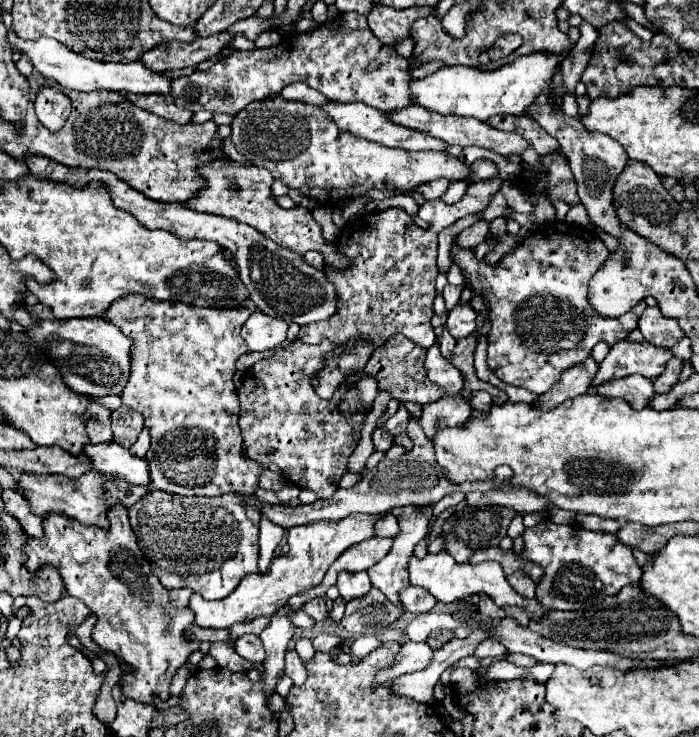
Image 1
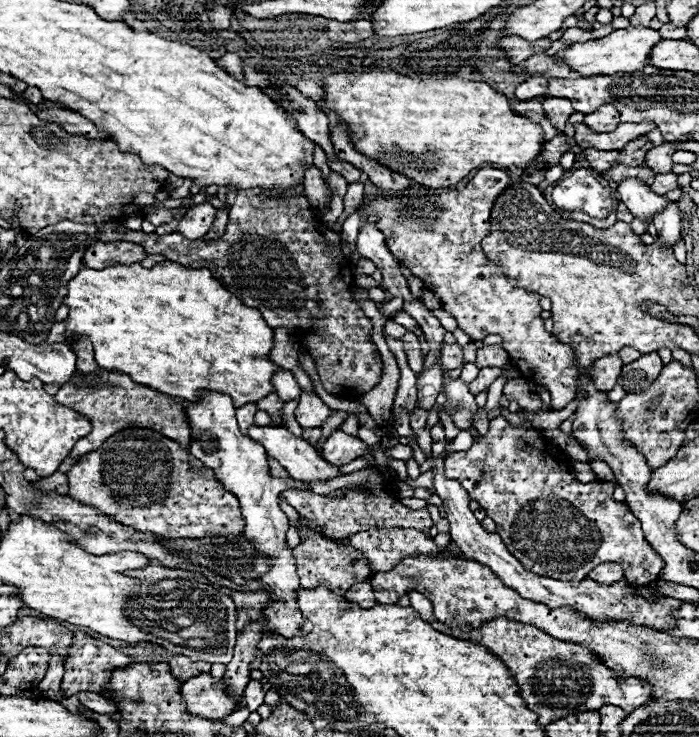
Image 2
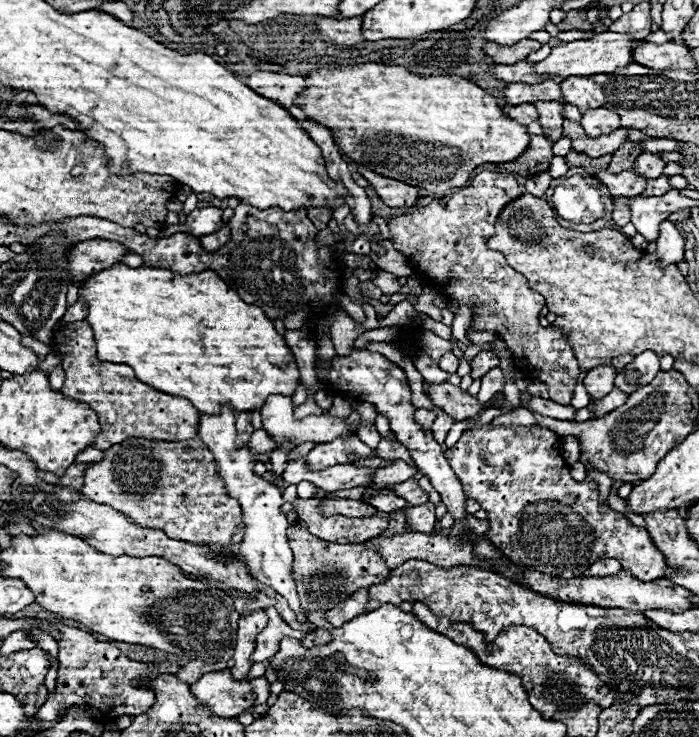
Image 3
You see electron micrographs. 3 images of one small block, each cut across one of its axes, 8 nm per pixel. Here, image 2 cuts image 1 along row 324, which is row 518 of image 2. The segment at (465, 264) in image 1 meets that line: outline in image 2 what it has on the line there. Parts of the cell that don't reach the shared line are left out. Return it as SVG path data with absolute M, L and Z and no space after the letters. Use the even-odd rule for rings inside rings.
M502 416L490 420L488 434L476 434L474 442L464 452L452 452L446 456L446 476L458 480L470 494L470 500L476 500L486 514L498 524L496 532L508 550L534 574L580 582L588 576L596 564L618 562L624 568L624 578L636 584L650 584L658 578L660 568L664 568L658 552L646 542L640 528L640 520L622 504L614 502L610 482L578 482L568 472L568 464L562 460L562 452L542 434L536 434L532 428L512 426Z

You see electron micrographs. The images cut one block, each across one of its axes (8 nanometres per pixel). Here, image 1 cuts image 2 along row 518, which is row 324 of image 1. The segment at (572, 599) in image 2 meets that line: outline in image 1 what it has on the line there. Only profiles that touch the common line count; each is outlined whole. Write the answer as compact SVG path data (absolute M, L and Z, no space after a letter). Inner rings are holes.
M466 304L456 306L448 312L448 330L456 340L470 336L476 330L476 312Z

